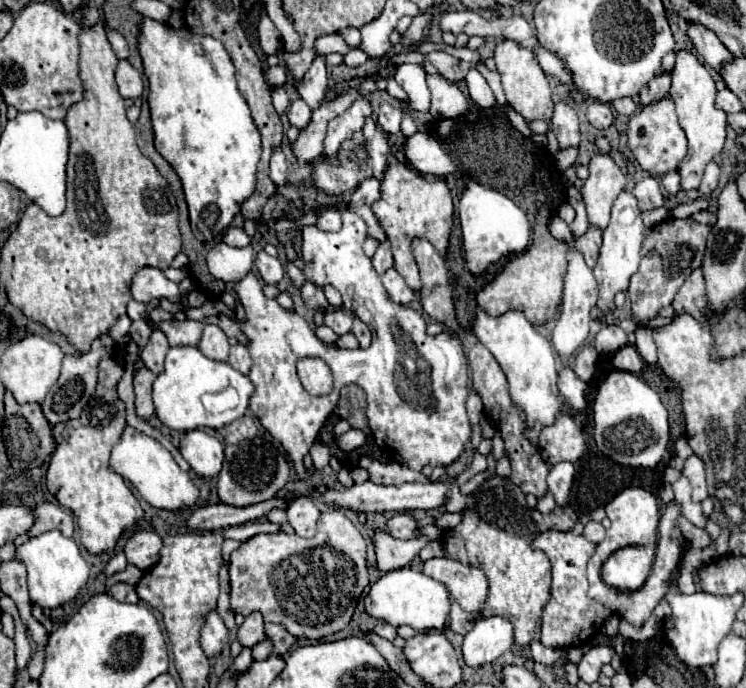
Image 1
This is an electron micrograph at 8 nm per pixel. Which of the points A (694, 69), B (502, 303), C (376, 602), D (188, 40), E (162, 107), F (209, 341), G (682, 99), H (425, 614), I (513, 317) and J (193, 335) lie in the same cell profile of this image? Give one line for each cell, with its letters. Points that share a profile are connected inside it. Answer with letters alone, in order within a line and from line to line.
A G
B
C H
D E
F
I
J

